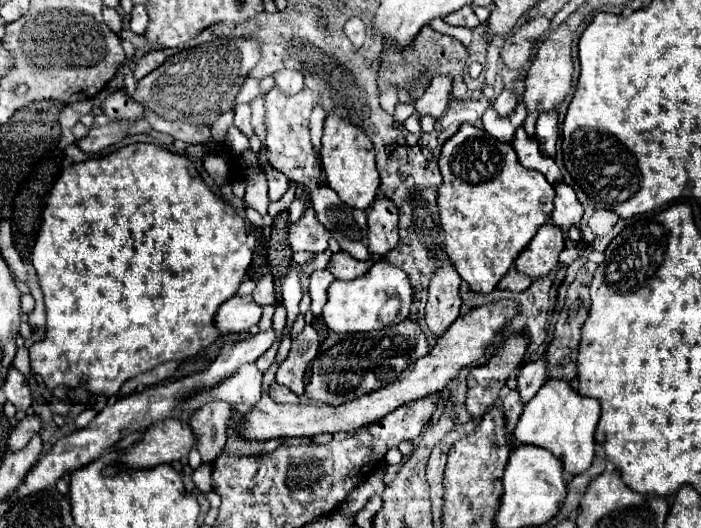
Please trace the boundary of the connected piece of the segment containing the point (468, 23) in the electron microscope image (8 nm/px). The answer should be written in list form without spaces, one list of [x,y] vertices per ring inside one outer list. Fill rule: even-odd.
[[[464,6],[464,8],[448,14],[444,20],[446,20],[448,24],[452,24],[452,26],[466,26],[466,28],[476,28],[476,26],[480,24],[478,18],[476,18],[474,12],[472,12],[472,6]]]

